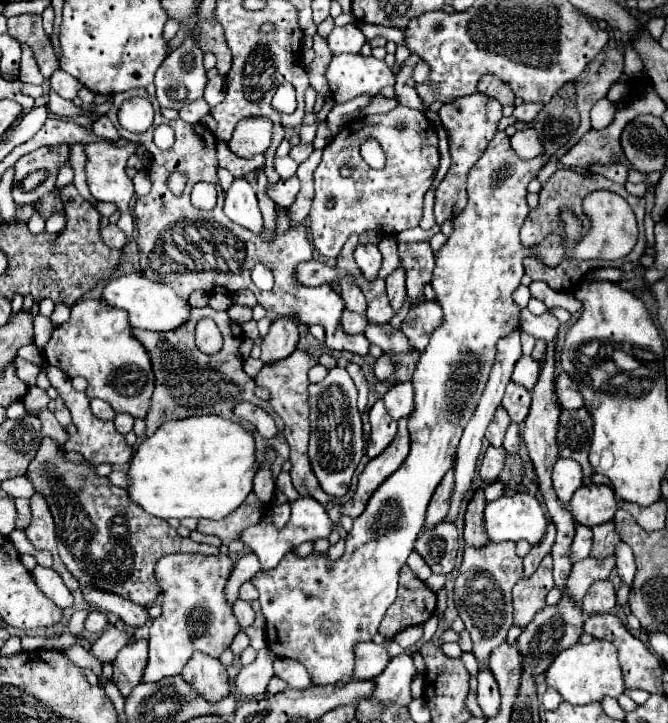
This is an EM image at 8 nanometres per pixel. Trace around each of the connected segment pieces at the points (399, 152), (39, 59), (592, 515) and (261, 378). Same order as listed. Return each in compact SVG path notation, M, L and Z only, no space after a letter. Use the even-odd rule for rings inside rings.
M396 107L390 113L384 115L364 115L358 117L350 123L346 123L338 135L334 135L328 145L322 151L322 161L314 171L314 201L310 209L310 233L312 233L312 243L314 247L324 255L324 257L338 257L342 245L350 237L350 233L362 233L368 229L380 231L382 235L398 235L406 229L418 227L422 219L422 199L428 187L432 185L434 173L438 169L440 153L438 153L438 137L436 131L428 125L426 117L422 111L406 109L406 107ZM374 137L380 147L386 153L386 167L384 169L372 169L366 165L366 161L360 155L360 145ZM342 163L350 165L352 175L342 177L340 167ZM328 201L334 201L334 207L328 207Z
M24 13L16 17L8 17L8 33L14 37L20 45L28 45L34 53L34 59L44 75L48 79L59 67L59 60L54 57L54 49L50 39L42 33L42 15Z
M590 483L576 489L576 493L568 503L568 509L578 523L594 527L614 519L618 507L614 491L608 485Z
M294 351L290 357L282 359L282 361L276 361L276 363L270 363L266 367L262 367L262 371L254 377L256 385L266 389L270 393L270 407L282 417L284 421L284 437L290 445L290 463L292 463L292 469L290 469L290 475L292 475L292 483L296 487L296 491L300 495L310 495L314 497L316 501L320 503L330 503L334 501L332 497L328 497L318 481L316 481L316 475L310 467L310 459L308 459L308 433L310 433L310 423L308 423L308 369L314 367L318 363L316 357L304 353L304 351Z

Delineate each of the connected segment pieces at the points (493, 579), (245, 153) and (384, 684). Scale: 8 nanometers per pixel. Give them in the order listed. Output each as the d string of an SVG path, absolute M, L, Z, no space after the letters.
M512 541L504 543L488 543L482 547L466 545L464 559L454 585L454 599L460 609L460 617L466 625L466 631L474 643L474 655L480 667L486 667L488 655L500 641L506 639L506 633L512 625L512 587L518 579L522 579L524 567L522 557L514 551Z
M252 117L248 121L240 121L240 125L236 125L236 133L232 135L232 139L228 141L228 147L234 155L238 157L252 157L254 153L264 153L272 143L272 121L264 121L264 117Z
M396 655L388 661L386 669L376 677L376 689L372 699L380 703L408 705L412 701L410 685L416 675L414 659L410 655Z

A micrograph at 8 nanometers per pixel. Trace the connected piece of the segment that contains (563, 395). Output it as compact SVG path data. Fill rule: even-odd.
M560 373L554 379L554 395L556 395L560 409L580 409L584 403L580 393L576 391L576 387L572 385L572 381L566 373Z

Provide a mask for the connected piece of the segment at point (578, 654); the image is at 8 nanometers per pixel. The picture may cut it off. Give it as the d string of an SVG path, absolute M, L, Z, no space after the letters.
M594 639L592 643L576 643L570 649L560 651L550 667L544 671L546 687L556 689L562 695L562 701L572 705L586 705L590 701L602 701L604 695L620 697L624 693L622 671L618 665L618 651L612 643L604 639Z

